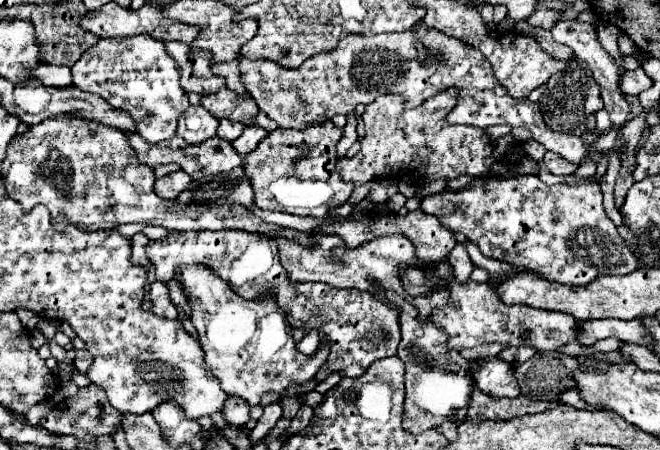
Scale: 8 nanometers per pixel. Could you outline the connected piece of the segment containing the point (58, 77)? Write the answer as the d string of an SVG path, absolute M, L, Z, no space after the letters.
M37 64L37 68L33 68L33 78L41 80L43 84L51 82L53 86L61 86L61 82L65 82L65 74L69 74L67 66L55 66L55 64Z

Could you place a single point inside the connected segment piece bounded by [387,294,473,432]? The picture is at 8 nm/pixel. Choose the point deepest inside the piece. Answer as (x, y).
(437, 384)

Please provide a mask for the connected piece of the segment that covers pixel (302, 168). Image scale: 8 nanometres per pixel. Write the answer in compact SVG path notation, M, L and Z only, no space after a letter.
M321 120L321 124L309 124L301 130L273 130L249 156L243 158L245 178L251 182L255 192L255 206L265 210L279 210L297 216L327 218L331 208L345 204L355 188L339 178L337 164L337 144L343 136L343 128L335 126L331 120Z

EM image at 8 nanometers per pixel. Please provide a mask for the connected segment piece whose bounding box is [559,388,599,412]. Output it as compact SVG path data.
M577 388L563 392L563 396L559 398L559 402L567 404L567 406L573 406L573 408L581 408L581 410L591 410L591 412L593 412L593 410L599 410L597 406L593 406L593 404L585 402L585 400L583 400L583 396L581 396L581 392L577 392Z

